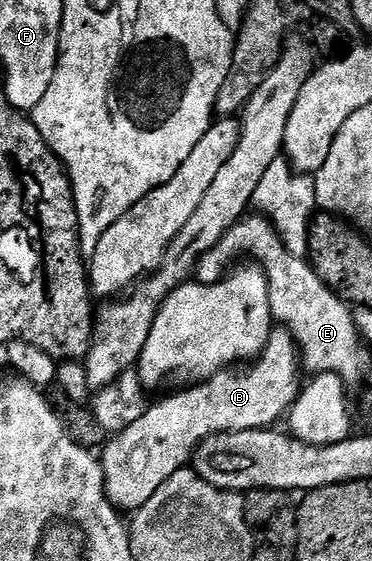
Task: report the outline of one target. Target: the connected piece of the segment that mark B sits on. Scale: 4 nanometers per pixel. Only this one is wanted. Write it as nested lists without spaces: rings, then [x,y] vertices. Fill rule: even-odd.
[[[289,330],[271,331],[268,342],[266,343],[266,349],[263,350],[247,368],[250,368],[247,372],[238,372],[242,370],[218,372],[212,378],[203,380],[201,384],[183,387],[181,390],[178,390],[182,392],[176,393],[175,396],[168,397],[167,400],[160,401],[159,404],[151,403],[149,407],[147,407],[146,413],[142,418],[139,418],[136,422],[132,422],[131,425],[128,425],[127,428],[123,429],[122,432],[118,433],[118,435],[115,435],[113,439],[110,440],[110,445],[107,443],[105,447],[101,449],[100,459],[102,462],[104,482],[106,483],[106,496],[115,508],[121,510],[123,513],[127,512],[126,514],[137,512],[140,506],[144,506],[144,502],[148,502],[148,498],[152,498],[152,494],[156,494],[156,490],[160,490],[160,486],[164,486],[164,482],[168,482],[168,478],[172,478],[172,474],[176,474],[179,468],[185,468],[191,463],[194,452],[197,450],[198,443],[201,442],[201,440],[206,440],[209,436],[215,436],[221,432],[243,432],[244,430],[252,430],[253,428],[266,430],[271,426],[277,425],[274,423],[276,423],[278,419],[281,421],[283,417],[289,413],[300,393],[300,382],[298,384],[298,372],[300,373],[300,353],[297,344],[294,342],[294,335],[291,334]]]

